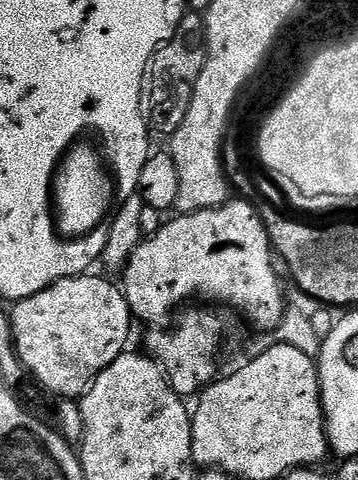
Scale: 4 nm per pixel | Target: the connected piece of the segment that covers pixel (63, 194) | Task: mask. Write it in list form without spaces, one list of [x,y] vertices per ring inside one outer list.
[[[81,145],[68,151],[52,183],[56,229],[64,239],[79,238],[91,233],[104,220],[113,198],[113,184],[100,153]]]

